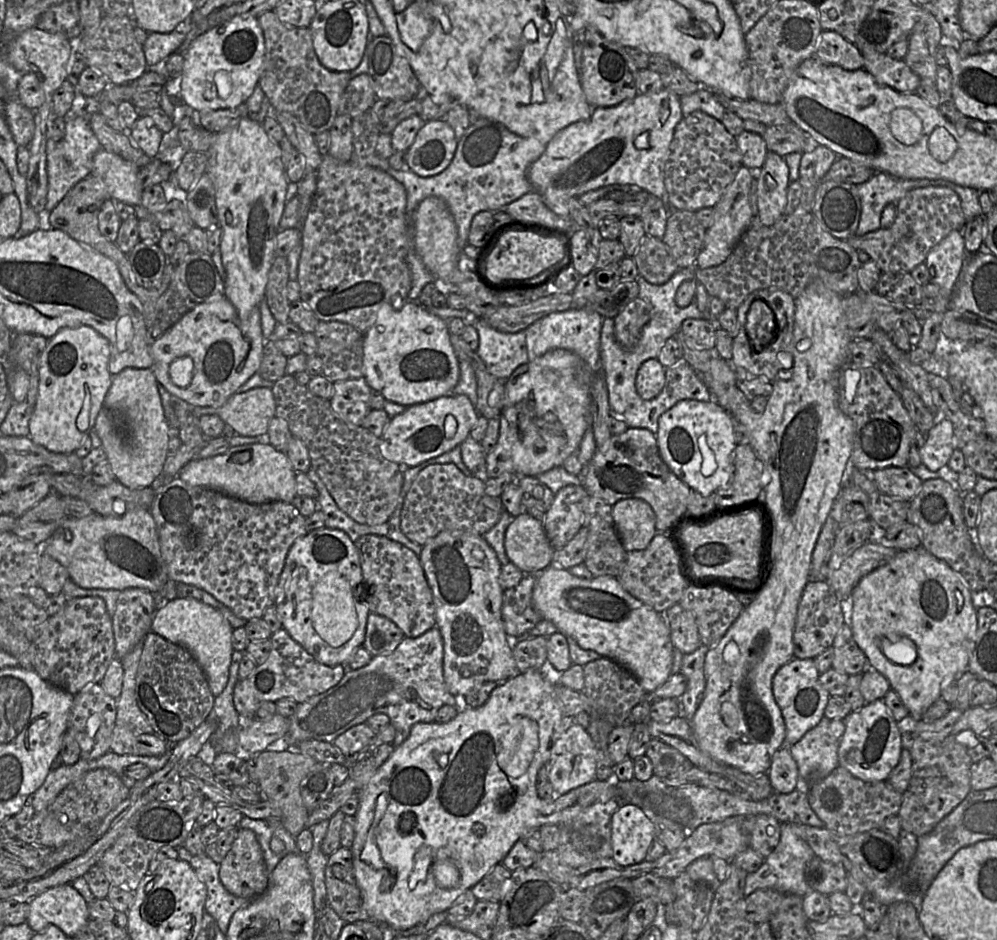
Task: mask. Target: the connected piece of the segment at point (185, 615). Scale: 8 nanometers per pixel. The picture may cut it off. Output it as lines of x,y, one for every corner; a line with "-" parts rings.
176,598
156,610
151,629
155,634
189,651
206,675
214,697
223,692
228,683
234,651
232,647
234,629
219,611
193,598

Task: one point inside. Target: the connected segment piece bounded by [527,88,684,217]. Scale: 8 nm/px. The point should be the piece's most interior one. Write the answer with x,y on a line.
627,144

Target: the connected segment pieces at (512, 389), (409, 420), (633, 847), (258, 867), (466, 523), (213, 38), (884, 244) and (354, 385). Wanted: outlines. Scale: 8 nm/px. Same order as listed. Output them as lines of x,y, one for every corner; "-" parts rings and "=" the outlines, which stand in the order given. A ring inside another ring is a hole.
556,348
546,352
544,355
519,366
506,380
506,390
504,406
500,414
499,438
494,450
486,455
486,476
487,478
497,478
504,472
514,473
517,476
537,476
554,467
561,466
564,460
575,453
581,444
583,436
588,427
592,427
591,414
591,382
594,380
593,371
588,368
584,361
574,352
563,348
=
464,394
441,396
411,405
390,419
381,436
382,452
402,467
417,466
461,445
470,436
478,416
475,406
=
621,803
611,819
612,859
621,866
645,860
655,838
655,827
638,806
=
238,827
231,849
219,864
219,878
231,894
254,899
269,883
269,873
255,833
=
453,463
432,464
423,468
405,495
400,527
404,535
420,546
443,531
464,531
484,535
499,521
504,511
500,497
486,494
485,482
466,476
=
240,14
208,29
184,52
180,84
182,102
198,112
231,109
245,104
259,85
264,57
265,39
258,17
=
926,186
907,192
896,204
897,215
889,228
879,228
846,241
854,249
865,251
885,273
910,273
925,262
929,251
953,230
962,231
964,217
959,196
949,187
=
364,377
340,380
333,383
333,396
330,404
335,413
344,421
361,425
371,411
371,388

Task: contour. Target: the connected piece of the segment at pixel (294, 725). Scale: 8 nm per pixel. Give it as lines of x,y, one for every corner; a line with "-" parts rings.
433,627
419,637
404,637
390,654
373,656
370,662
358,669
348,668
342,679
327,691
298,703
295,712
289,717
289,729
283,738
269,745
269,750
287,750
305,740
319,740
332,743
336,737
349,728
364,723
374,714
383,713
390,719
396,730
392,746
395,748
408,737
411,727
419,722
433,722
437,711
443,705
463,708
461,699
452,695
443,675
443,640
437,627

